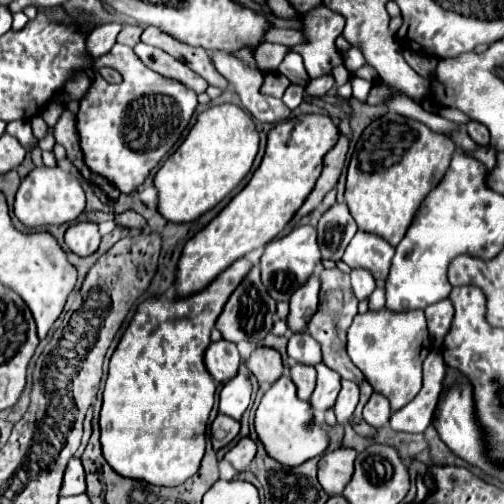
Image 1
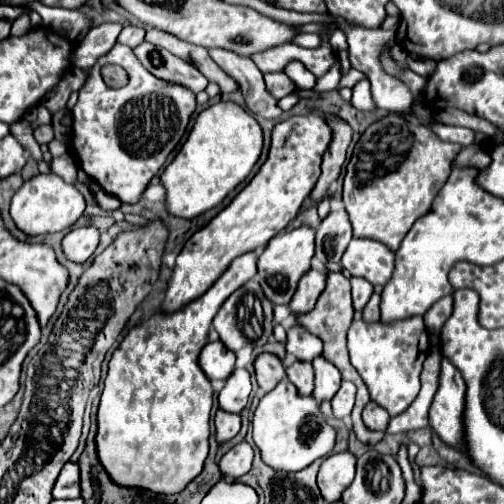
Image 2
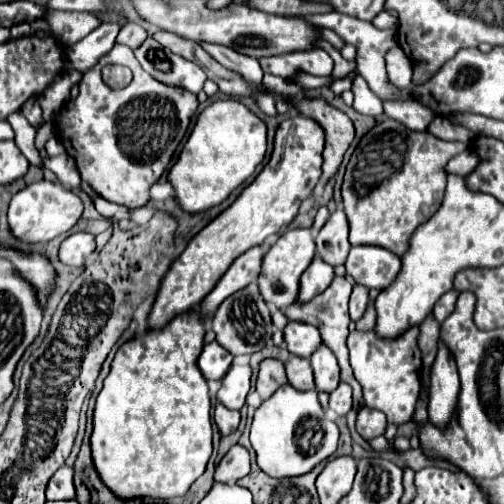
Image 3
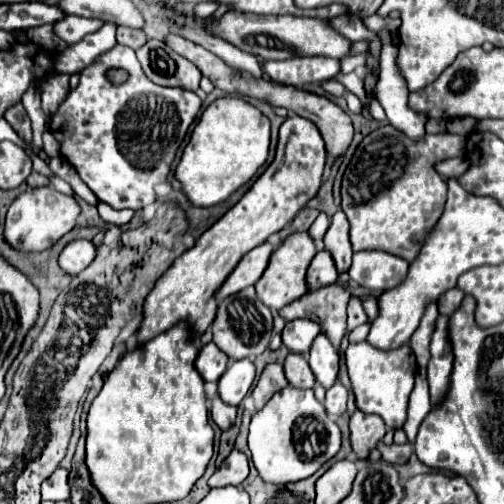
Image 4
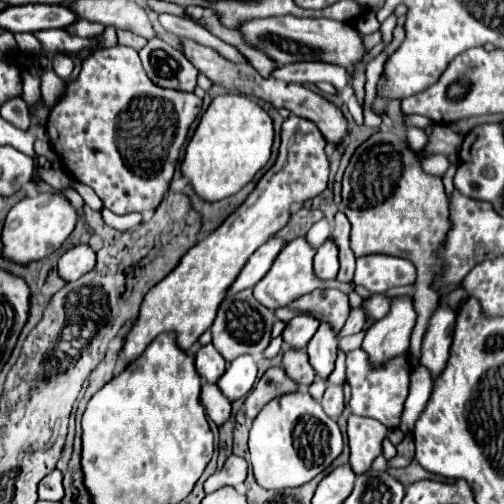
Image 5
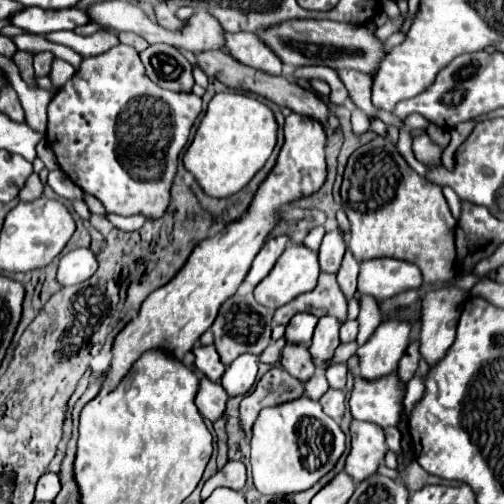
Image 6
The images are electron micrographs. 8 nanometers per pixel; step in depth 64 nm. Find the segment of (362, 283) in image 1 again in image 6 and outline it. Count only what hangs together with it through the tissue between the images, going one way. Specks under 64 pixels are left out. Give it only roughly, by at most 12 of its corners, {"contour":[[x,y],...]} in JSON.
{"contour":[[356,320],[342,324],[340,340],[354,342],[358,334]]}

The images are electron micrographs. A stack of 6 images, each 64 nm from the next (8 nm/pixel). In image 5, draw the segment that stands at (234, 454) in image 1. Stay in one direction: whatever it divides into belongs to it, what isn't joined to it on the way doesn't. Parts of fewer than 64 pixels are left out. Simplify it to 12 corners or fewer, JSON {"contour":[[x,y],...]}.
{"contour":[[230,456],[222,470],[204,482],[210,494],[222,486],[240,486],[246,480],[248,464]]}

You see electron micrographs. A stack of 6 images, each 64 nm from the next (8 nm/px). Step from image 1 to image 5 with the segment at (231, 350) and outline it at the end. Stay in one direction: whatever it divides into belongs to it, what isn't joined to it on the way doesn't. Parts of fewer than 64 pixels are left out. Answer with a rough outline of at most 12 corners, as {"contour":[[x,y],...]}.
{"contour":[[212,344],[198,348],[196,370],[218,382],[226,362]]}

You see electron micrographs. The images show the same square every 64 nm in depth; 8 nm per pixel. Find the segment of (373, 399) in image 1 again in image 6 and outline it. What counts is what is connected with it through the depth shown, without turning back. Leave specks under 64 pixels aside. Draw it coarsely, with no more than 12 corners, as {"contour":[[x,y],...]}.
{"contour":[[354,420],[346,474],[378,472],[388,446],[380,426]]}

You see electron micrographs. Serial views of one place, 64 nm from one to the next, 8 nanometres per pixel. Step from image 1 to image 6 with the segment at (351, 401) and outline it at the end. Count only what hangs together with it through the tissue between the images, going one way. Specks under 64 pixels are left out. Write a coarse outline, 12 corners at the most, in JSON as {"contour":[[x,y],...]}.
{"contour":[[330,388],[320,398],[324,412],[340,422],[348,408],[346,392]]}

